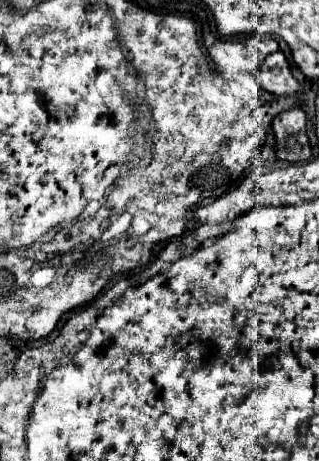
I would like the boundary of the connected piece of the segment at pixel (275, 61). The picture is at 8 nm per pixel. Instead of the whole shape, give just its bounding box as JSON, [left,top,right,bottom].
[258,50,302,96]

